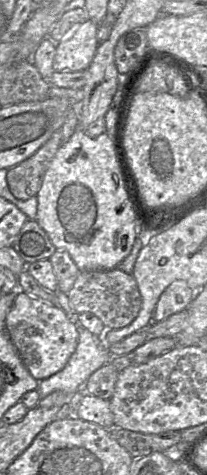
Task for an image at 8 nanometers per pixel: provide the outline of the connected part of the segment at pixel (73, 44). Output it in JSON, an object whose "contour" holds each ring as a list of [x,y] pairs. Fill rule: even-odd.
{"contour":[[[88,19],[76,26],[70,36],[56,43],[54,71],[86,71],[95,55],[98,25]]]}

